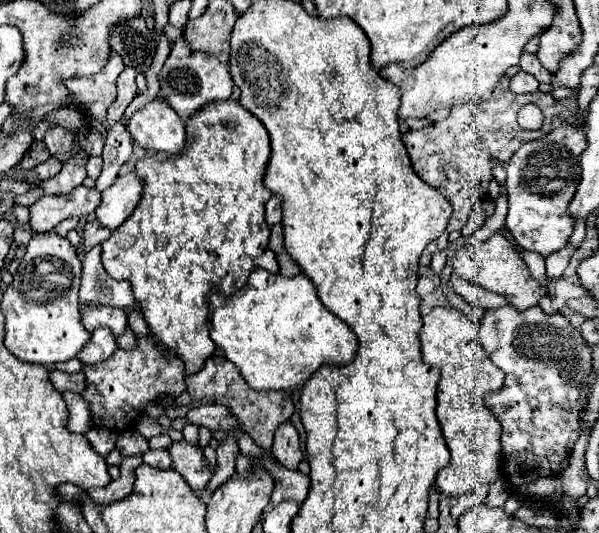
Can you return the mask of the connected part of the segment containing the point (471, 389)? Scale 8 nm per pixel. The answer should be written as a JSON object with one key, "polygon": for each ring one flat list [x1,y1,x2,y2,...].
{"polygon":[[433,308,427,316,423,316,419,340,423,362,441,370,435,414,451,452,451,462,439,472,435,488,441,498,461,496,483,484,495,482,501,474,499,424,491,420,491,412,487,412,483,396,487,392,501,390,505,374,491,362,483,344,479,344,477,324,459,310]]}

